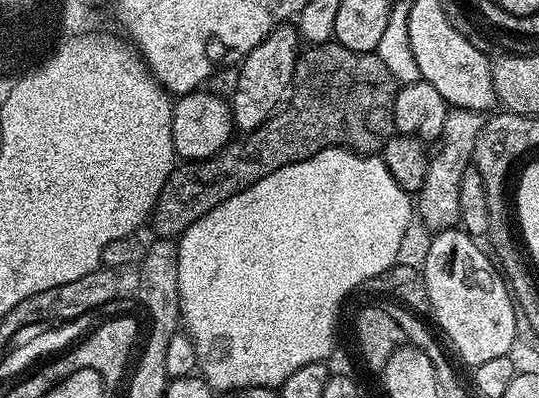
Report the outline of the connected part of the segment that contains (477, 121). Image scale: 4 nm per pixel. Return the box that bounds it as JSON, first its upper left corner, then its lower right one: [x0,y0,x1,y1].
[417,108,485,231]

